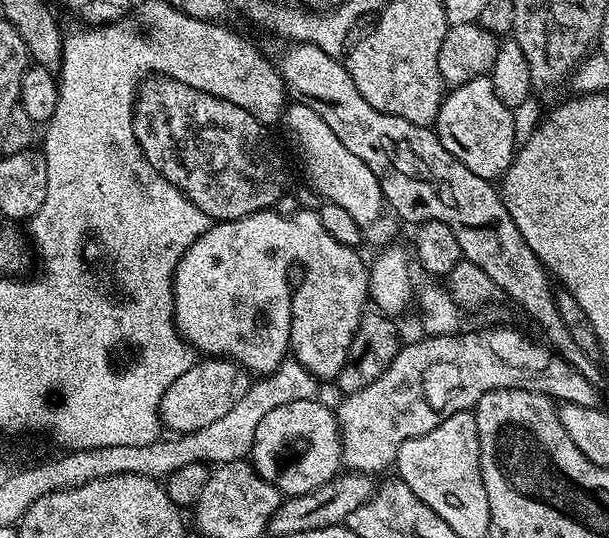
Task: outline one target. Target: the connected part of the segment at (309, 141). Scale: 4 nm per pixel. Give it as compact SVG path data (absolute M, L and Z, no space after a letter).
M302 103L288 104L281 121L287 124L288 131L295 136L299 153L303 156L303 169L312 187L323 196L322 200L337 203L337 207L345 207L345 211L349 211L350 217L358 225L366 227L373 224L384 212L385 202L381 184L369 167L329 131L328 124L309 106Z

